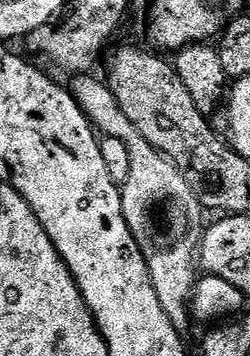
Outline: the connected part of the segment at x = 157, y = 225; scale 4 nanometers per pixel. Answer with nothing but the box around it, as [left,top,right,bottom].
[73,74,205,330]

